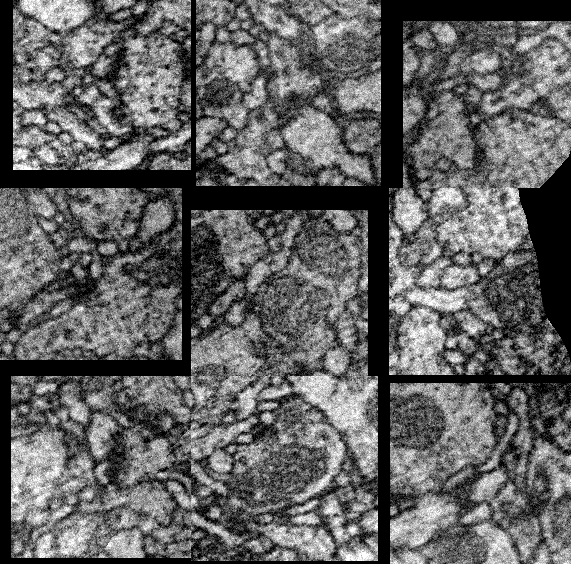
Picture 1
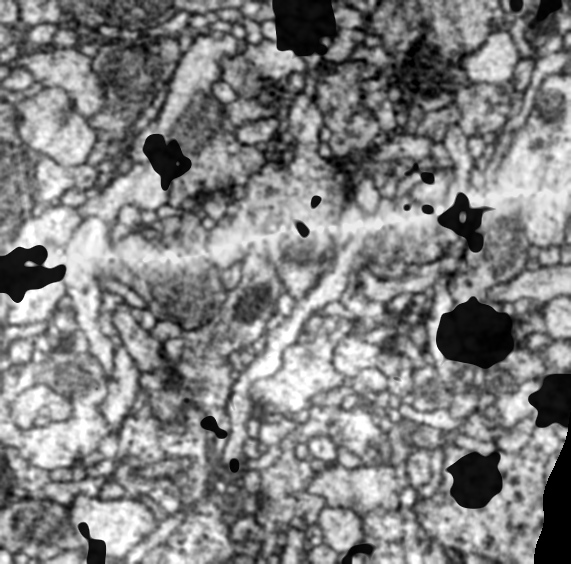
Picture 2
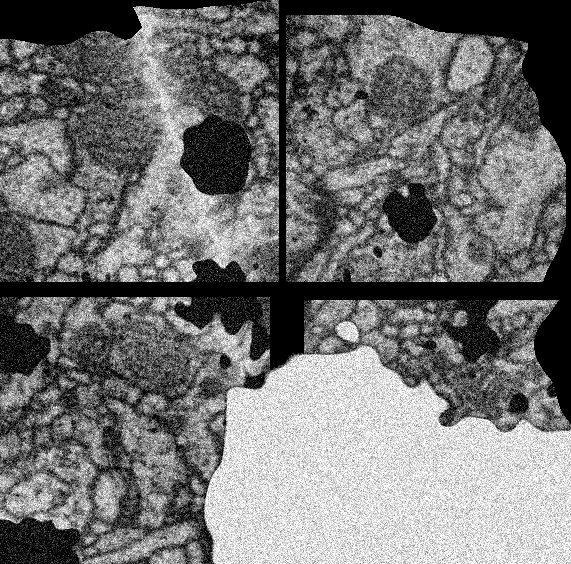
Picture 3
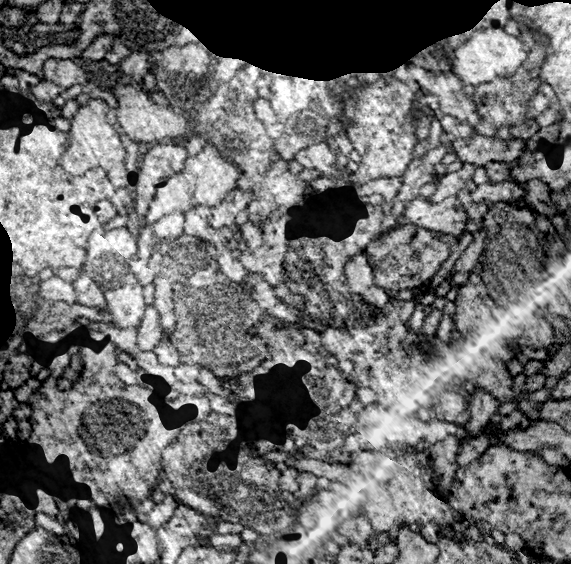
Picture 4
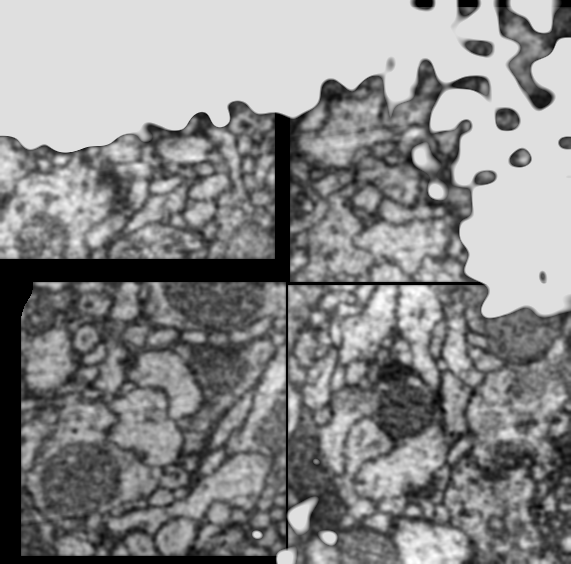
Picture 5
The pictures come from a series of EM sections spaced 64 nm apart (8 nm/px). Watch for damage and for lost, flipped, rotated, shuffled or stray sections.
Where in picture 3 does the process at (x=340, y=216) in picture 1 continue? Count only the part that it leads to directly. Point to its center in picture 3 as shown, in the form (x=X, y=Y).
(x=129, y=277)

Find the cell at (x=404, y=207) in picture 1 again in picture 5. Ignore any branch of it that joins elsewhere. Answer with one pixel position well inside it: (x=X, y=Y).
(x=175, y=541)

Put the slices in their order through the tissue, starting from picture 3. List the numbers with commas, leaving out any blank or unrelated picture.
3, 2, 5, 4, 1

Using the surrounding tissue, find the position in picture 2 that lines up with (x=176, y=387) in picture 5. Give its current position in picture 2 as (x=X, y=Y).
(x=89, y=86)

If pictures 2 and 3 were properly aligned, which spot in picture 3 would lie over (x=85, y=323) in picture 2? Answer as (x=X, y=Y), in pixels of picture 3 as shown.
(x=67, y=405)

